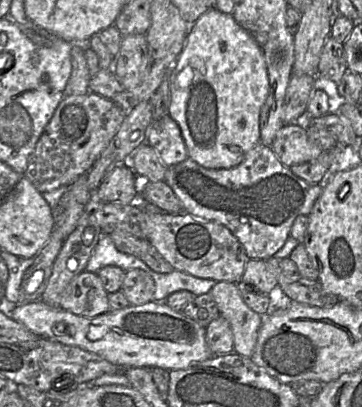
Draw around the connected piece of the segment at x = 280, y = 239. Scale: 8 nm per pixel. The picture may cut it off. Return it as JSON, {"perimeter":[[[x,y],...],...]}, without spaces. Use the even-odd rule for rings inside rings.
{"perimeter":[[[261,142],[248,152],[240,164],[232,168],[208,169],[188,157],[183,162],[167,167],[165,182],[181,201],[184,213],[224,225],[244,246],[248,258],[264,260],[273,257],[284,246],[297,216],[309,216],[323,191],[322,185],[309,184],[293,174],[271,146]]]}

